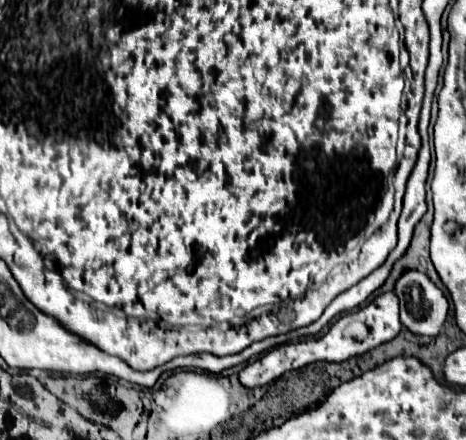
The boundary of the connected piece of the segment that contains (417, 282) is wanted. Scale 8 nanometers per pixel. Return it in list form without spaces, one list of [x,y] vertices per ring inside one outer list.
[[[405,271],[397,283],[395,293],[401,301],[401,323],[417,335],[439,335],[449,301],[443,291],[421,271]]]

